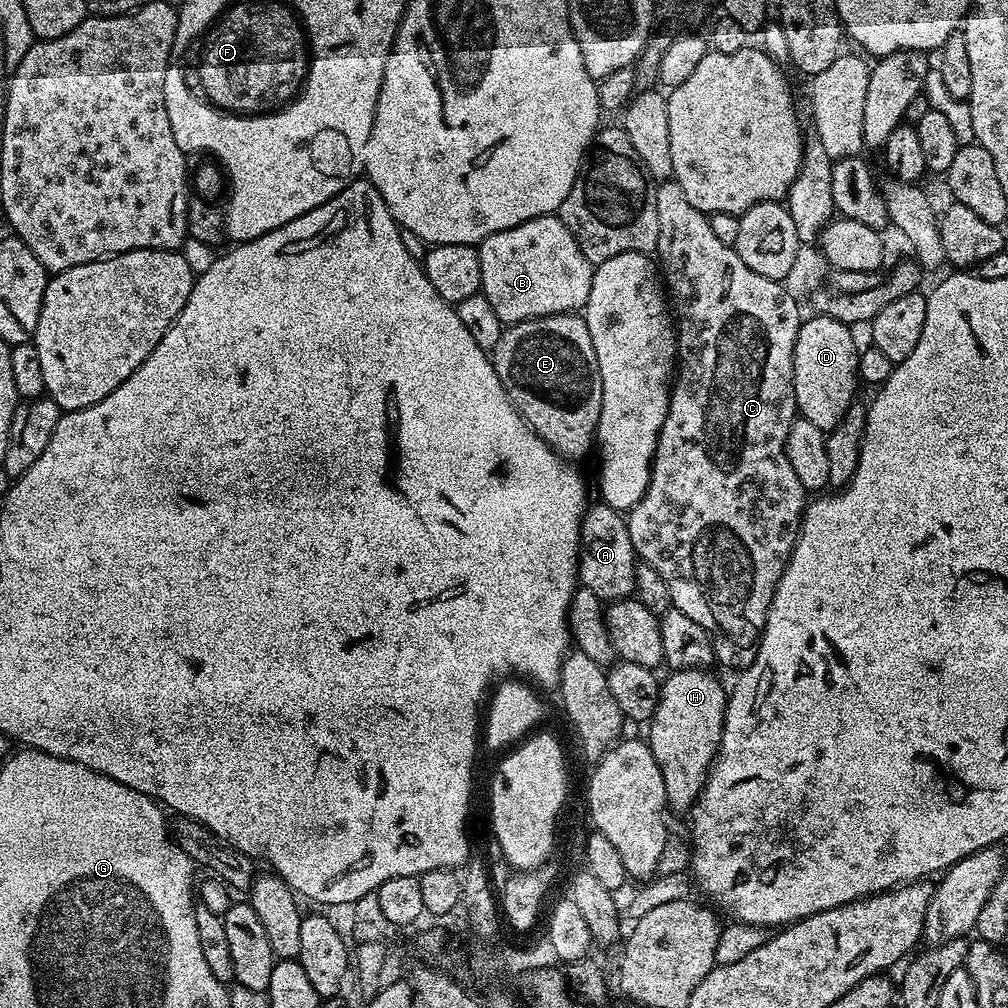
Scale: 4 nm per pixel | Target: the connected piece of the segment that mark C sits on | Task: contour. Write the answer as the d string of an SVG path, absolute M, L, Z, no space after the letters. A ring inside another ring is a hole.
M665 180L656 184L656 205L658 206L658 242L655 255L658 257L658 268L662 273L671 307L678 317L676 334L678 371L674 376L666 422L662 422L658 446L652 459L652 473L650 482L646 486L646 494L642 494L640 501L630 509L626 516L630 542L634 542L637 557L643 563L654 566L654 570L658 570L659 576L666 581L666 586L670 589L672 607L682 610L682 614L687 614L689 618L694 618L694 622L698 622L698 626L706 630L706 634L712 640L715 663L717 665L720 663L724 668L743 670L749 668L756 657L756 647L760 645L760 636L764 632L768 607L796 545L806 507L806 493L802 482L798 482L798 474L794 474L794 466L790 466L790 458L786 458L784 453L790 426L798 419L792 375L794 374L794 342L798 338L802 315L800 316L800 308L796 305L795 298L783 288L785 285L781 281L771 280L762 274L754 274L754 270L750 270L750 266L746 266L746 262L738 258L733 245L721 242L714 235L708 216L694 210L694 205L687 200L686 193L682 190L682 186L678 186L676 180Z

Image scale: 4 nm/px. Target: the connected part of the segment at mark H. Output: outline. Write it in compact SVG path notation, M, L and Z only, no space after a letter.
M677 668L667 673L668 677L663 677L660 686L660 697L658 698L658 706L654 710L650 723L647 725L648 736L646 735L646 743L648 748L654 754L654 758L658 762L658 770L662 770L662 782L666 782L666 798L668 799L668 808L685 811L691 807L693 800L699 796L701 789L704 788L704 783L708 777L708 772L712 768L712 763L716 761L716 751L720 748L722 742L722 730L724 729L724 715L728 709L728 692L726 688L720 685L718 677L708 668Z

